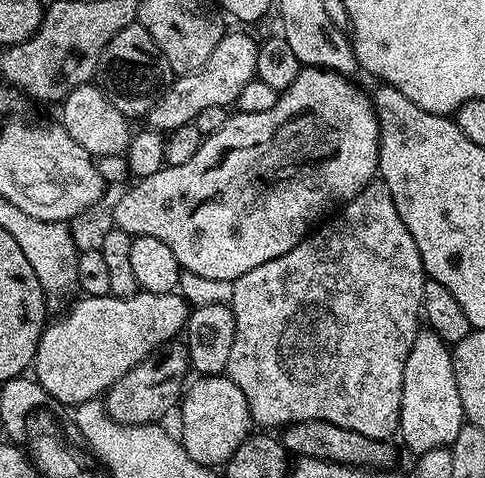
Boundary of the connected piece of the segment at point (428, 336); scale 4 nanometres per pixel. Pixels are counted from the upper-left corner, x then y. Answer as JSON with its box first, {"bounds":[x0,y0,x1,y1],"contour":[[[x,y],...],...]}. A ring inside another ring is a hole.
{"bounds":[398,331,465,455],"contour":[[[421,331],[416,334],[406,355],[402,371],[398,437],[404,440],[405,447],[412,455],[419,455],[451,447],[465,424],[462,398],[458,395],[458,379],[454,379],[452,350],[436,333]]]}

